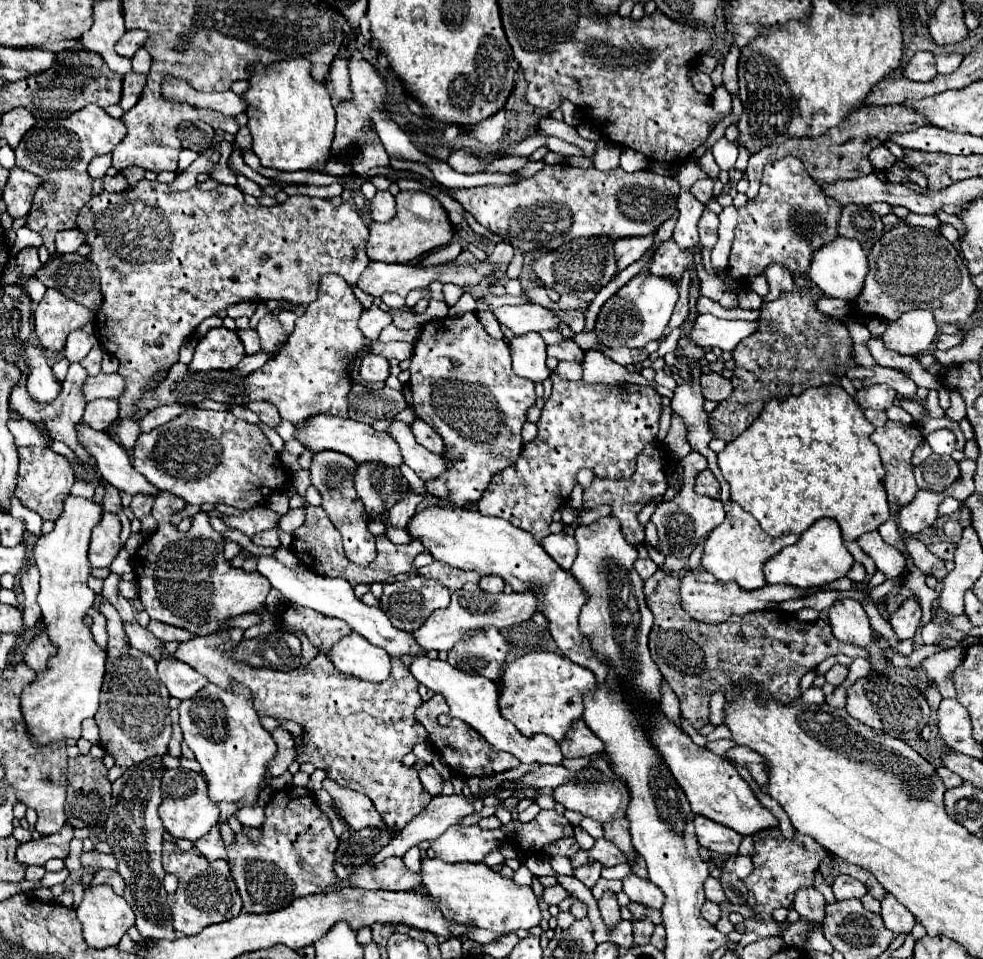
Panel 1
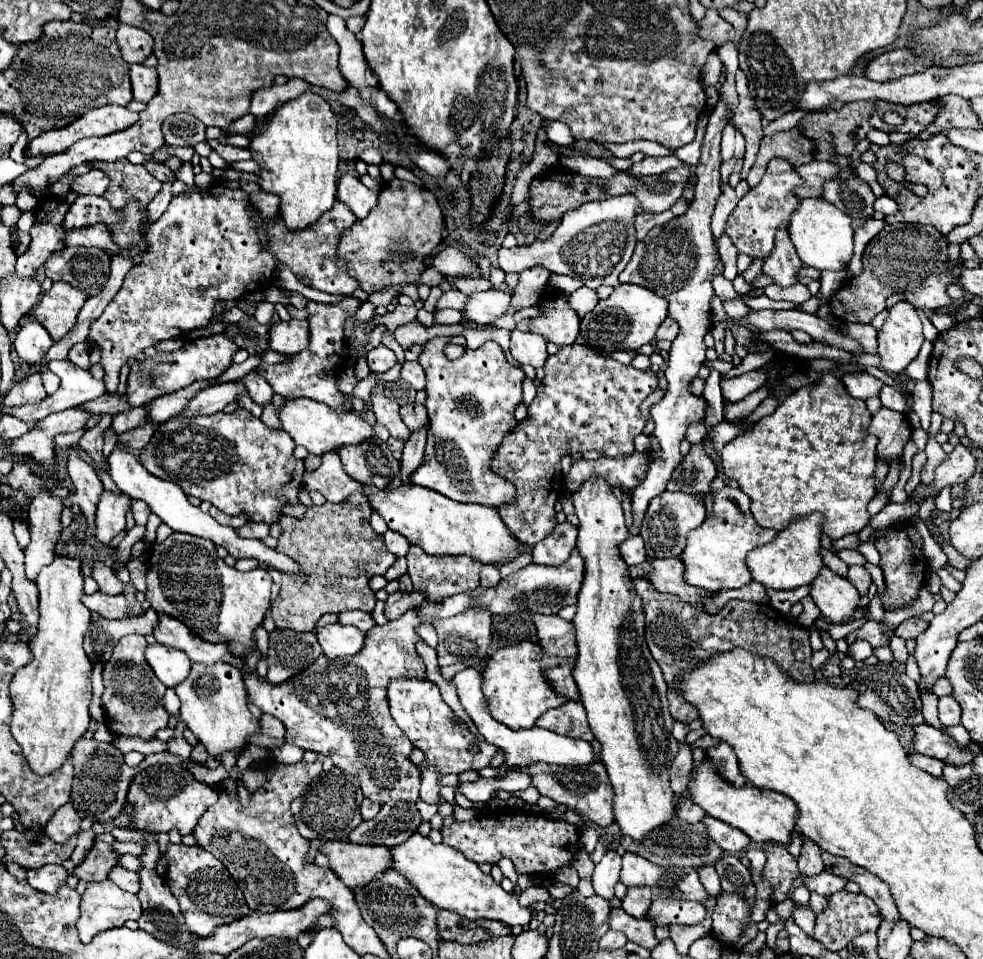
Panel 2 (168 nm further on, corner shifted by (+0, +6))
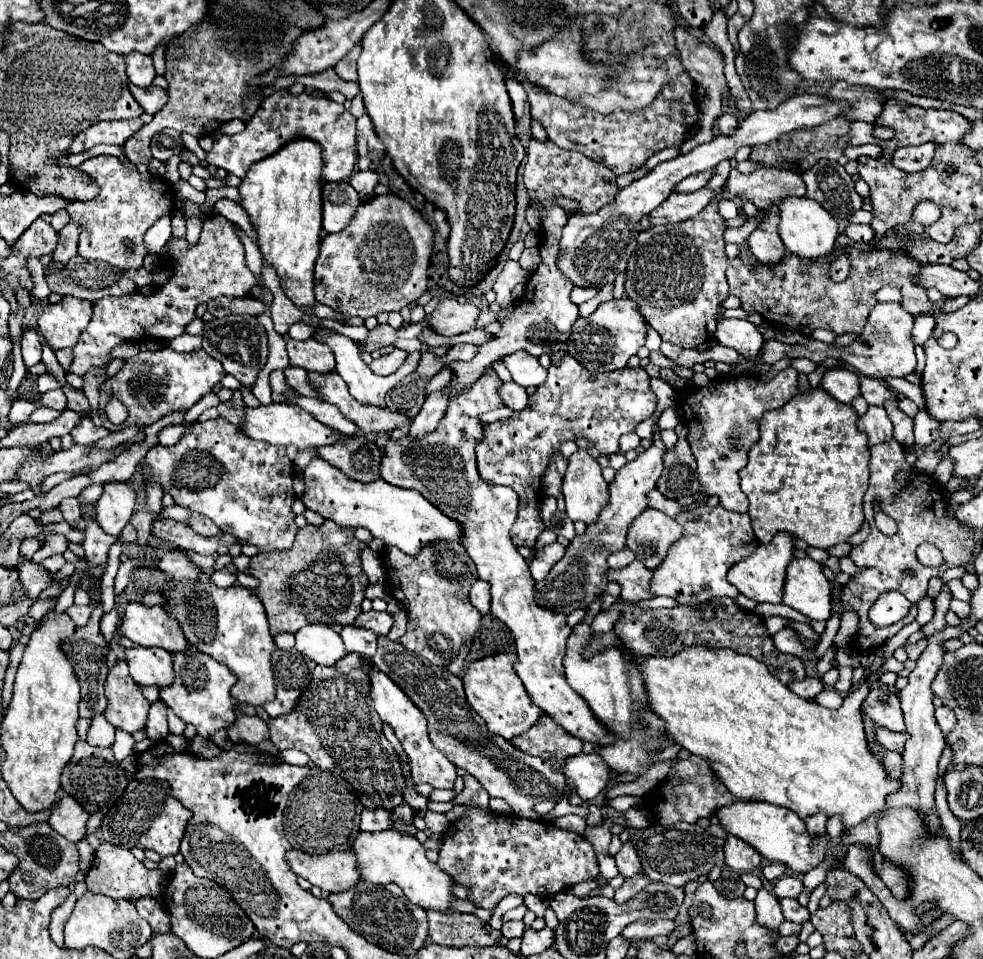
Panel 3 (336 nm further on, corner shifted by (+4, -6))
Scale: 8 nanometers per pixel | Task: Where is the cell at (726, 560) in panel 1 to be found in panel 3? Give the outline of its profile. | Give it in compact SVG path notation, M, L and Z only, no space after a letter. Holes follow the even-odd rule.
M696 506L694 510L676 516L684 534L666 552L666 558L654 570L650 592L654 596L674 598L678 604L704 604L712 596L736 598L738 592L726 580L726 572L736 562L744 560L758 548L758 540L750 528L750 516L738 512L724 512L716 506Z

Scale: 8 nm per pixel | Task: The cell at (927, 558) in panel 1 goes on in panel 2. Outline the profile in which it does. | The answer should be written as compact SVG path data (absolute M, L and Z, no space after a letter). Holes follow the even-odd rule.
M938 568L938 572L936 572L938 576L940 576L940 580L942 580L942 584L948 588L948 590L952 590L952 592L958 592L960 588L962 588L962 584L946 570L946 568Z

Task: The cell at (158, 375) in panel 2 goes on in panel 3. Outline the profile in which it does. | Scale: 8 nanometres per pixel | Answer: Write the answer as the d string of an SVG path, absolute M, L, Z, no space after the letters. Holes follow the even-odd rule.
M170 346L160 348L156 352L138 352L134 358L124 360L122 368L106 380L106 384L112 388L112 394L128 408L128 420L120 426L110 424L110 420L104 414L104 404L106 404L106 392L100 392L100 406L98 414L102 420L102 426L108 428L110 432L128 428L128 426L138 426L146 428L148 424L160 420L162 416L168 416L172 412L186 412L196 404L204 394L208 394L222 378L224 378L224 368L218 360L212 360L204 350L194 350L180 354L172 350Z

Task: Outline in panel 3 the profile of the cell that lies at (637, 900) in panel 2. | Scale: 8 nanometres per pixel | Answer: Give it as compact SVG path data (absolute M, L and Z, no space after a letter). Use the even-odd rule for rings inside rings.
M638 874L638 876L626 878L626 880L624 880L624 884L616 890L614 900L616 900L616 902L624 902L624 900L628 900L630 896L636 896L638 892L642 892L642 890L646 888L646 884L648 884L648 882L650 882L650 880L648 880L644 874Z

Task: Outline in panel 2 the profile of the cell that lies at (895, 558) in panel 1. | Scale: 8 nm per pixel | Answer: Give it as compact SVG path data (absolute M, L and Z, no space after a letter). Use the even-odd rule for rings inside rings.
M852 534L852 536L846 536L846 538L842 538L842 540L836 540L832 552L838 552L838 550L842 549L856 550L860 544L861 542L860 538L858 538L858 534Z

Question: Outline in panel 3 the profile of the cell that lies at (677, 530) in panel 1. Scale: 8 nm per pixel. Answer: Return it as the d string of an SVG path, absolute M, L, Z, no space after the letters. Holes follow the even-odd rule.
M646 508L634 522L628 526L626 546L632 548L636 558L650 570L654 570L660 560L666 556L670 544L682 536L680 524L674 518Z

